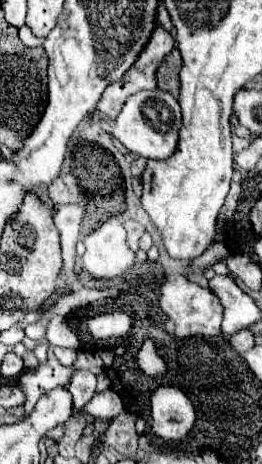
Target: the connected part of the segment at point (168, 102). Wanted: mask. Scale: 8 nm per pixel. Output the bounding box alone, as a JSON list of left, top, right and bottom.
[109,88,181,158]

